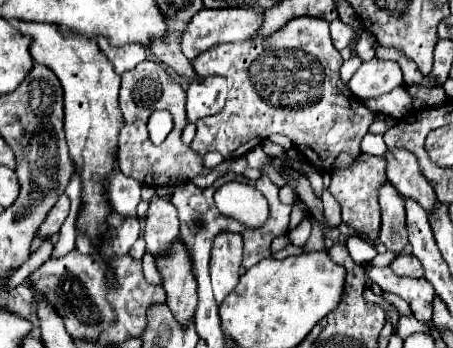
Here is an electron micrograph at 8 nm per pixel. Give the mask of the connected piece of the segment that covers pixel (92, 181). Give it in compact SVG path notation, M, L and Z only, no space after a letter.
M21 22L21 24L17 24L17 28L19 28L19 32L31 36L29 52L31 52L33 60L51 68L63 86L67 146L69 146L71 158L75 160L75 170L81 172L81 178L83 178L83 208L81 208L81 214L77 220L77 230L79 230L79 234L97 238L109 230L109 226L105 224L105 218L111 212L111 206L109 206L109 202L105 202L103 184L105 184L105 178L113 170L113 154L117 150L117 136L123 126L123 116L121 116L119 102L117 102L121 76L115 74L113 64L101 54L95 38L77 38L77 34L61 34L61 30L57 30L57 26L49 26L47 22L45 24L43 22Z

